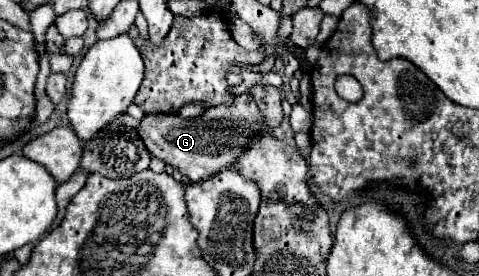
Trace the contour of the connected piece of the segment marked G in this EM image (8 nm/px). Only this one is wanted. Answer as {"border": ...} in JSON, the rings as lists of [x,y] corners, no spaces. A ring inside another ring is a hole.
{"border":[[[244,92],[234,100],[232,106],[206,108],[200,118],[184,120],[178,114],[154,114],[144,116],[134,130],[142,138],[152,158],[160,158],[180,174],[188,176],[192,182],[200,182],[220,170],[230,168],[236,162],[236,156],[242,154],[248,138],[252,138],[254,132],[264,130],[264,120],[260,118],[252,94]]]}

